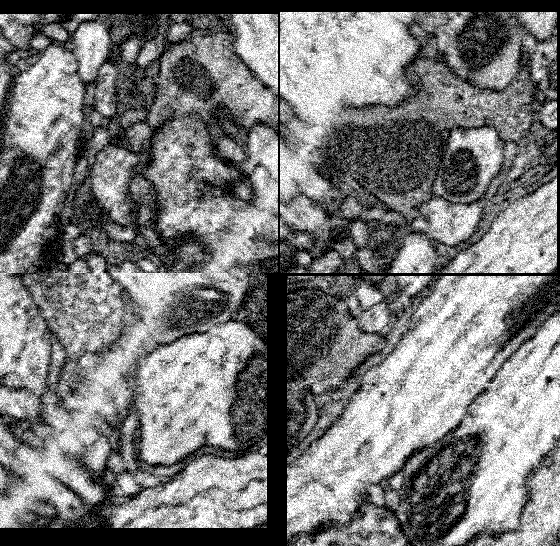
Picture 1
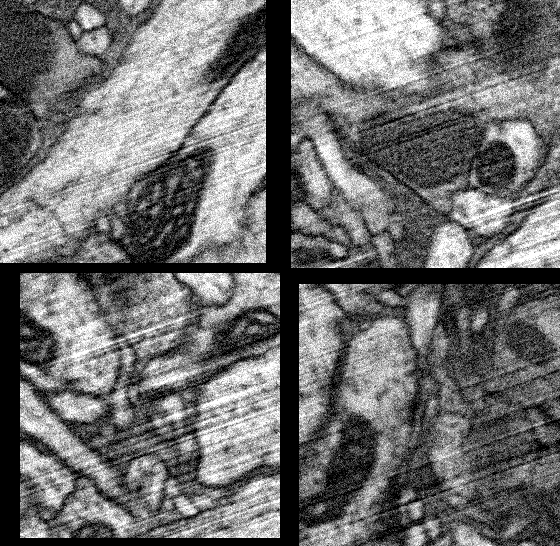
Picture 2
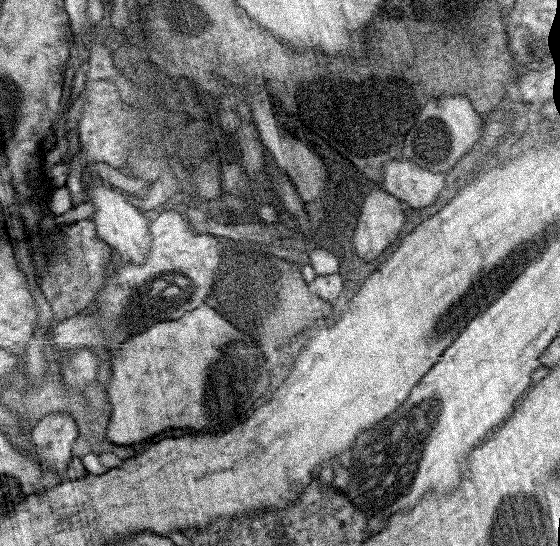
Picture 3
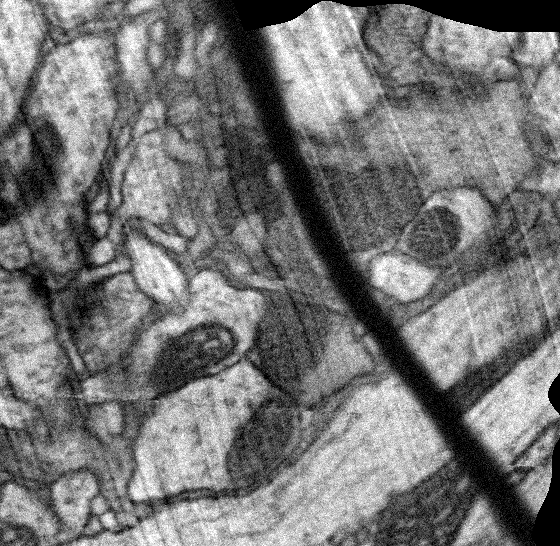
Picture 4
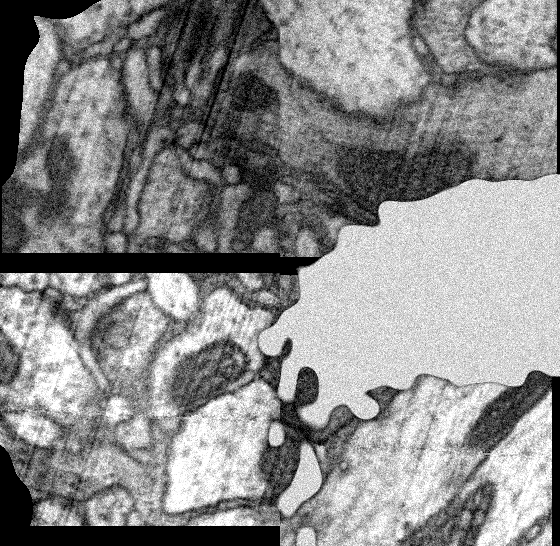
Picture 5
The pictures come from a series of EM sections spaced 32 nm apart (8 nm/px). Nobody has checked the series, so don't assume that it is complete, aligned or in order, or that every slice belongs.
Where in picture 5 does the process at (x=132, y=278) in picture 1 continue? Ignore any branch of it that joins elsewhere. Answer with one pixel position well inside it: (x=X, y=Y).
(x=172, y=290)

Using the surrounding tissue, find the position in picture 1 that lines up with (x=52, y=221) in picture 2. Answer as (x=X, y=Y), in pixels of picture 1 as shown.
(x=329, y=497)

